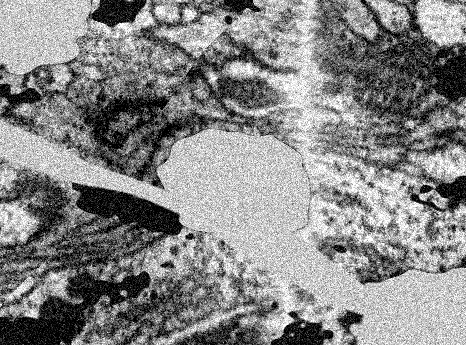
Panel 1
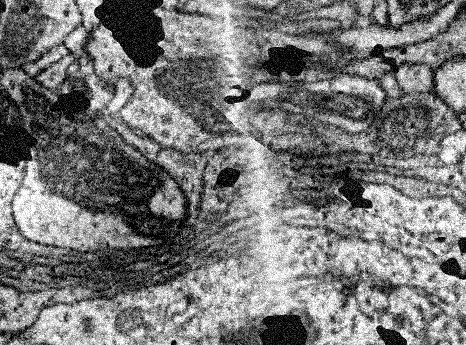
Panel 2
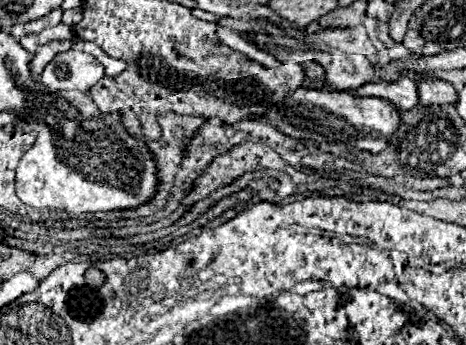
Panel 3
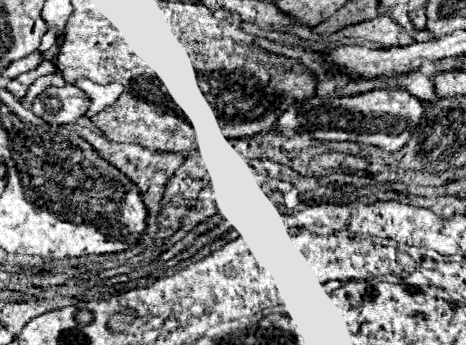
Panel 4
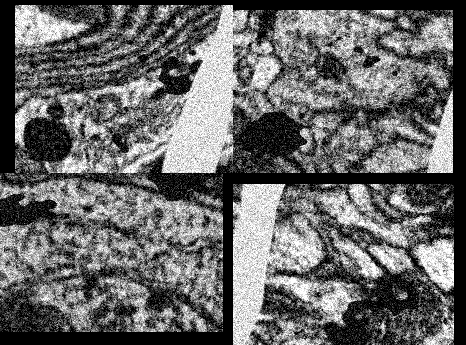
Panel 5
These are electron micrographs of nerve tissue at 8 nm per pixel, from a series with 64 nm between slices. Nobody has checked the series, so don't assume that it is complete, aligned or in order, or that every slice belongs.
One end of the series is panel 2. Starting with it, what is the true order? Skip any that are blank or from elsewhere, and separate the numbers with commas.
2, 4, 3, 5, 1

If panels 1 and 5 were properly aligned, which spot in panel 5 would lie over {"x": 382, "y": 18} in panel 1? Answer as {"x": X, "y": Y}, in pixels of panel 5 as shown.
{"x": 368, "y": 245}

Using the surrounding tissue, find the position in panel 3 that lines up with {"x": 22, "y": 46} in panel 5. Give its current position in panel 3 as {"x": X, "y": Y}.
{"x": 59, "y": 206}

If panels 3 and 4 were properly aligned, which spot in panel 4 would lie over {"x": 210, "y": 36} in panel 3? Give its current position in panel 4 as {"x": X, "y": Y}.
{"x": 233, "y": 36}

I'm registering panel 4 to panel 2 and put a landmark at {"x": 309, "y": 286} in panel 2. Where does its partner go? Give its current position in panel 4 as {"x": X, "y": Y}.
{"x": 331, "y": 288}

